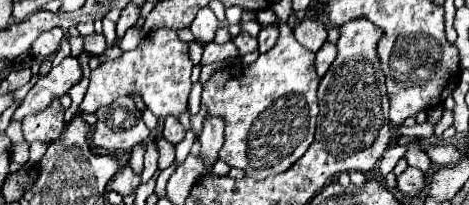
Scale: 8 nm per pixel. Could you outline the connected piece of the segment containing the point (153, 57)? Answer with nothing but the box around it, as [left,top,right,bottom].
[81,30,191,116]

